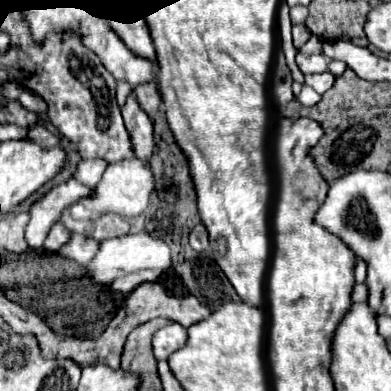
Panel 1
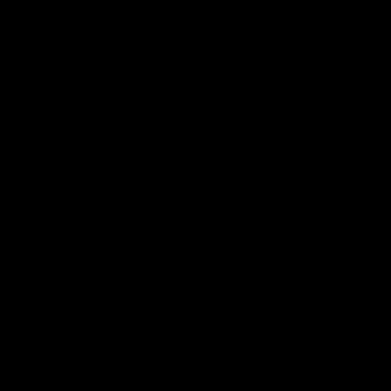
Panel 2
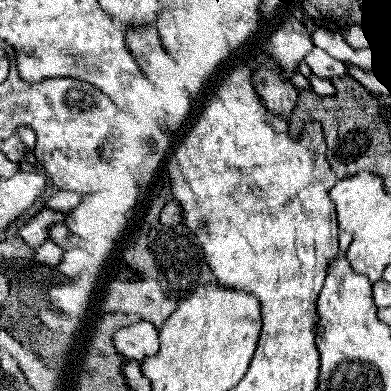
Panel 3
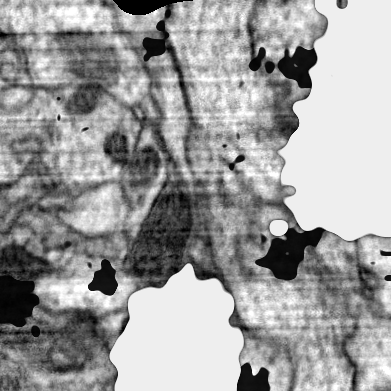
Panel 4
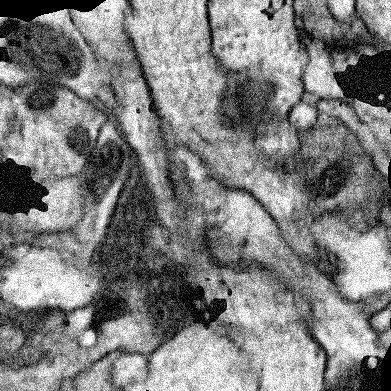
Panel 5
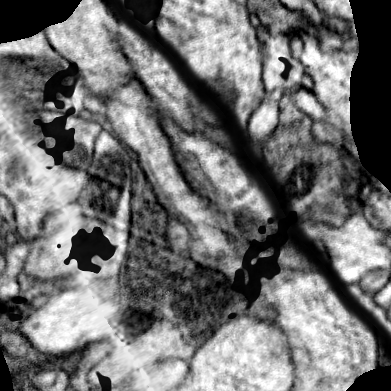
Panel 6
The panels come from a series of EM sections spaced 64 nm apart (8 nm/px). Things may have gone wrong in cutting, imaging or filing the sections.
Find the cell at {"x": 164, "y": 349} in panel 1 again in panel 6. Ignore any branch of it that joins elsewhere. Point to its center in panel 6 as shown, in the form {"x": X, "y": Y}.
{"x": 168, "y": 375}

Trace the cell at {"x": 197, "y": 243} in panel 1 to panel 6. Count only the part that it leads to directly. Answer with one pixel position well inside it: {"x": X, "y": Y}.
{"x": 177, "y": 235}

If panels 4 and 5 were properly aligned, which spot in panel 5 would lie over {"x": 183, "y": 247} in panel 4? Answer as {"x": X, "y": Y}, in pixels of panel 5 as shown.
{"x": 150, "y": 237}

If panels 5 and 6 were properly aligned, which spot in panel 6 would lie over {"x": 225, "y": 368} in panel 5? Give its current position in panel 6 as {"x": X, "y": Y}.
{"x": 268, "y": 353}

